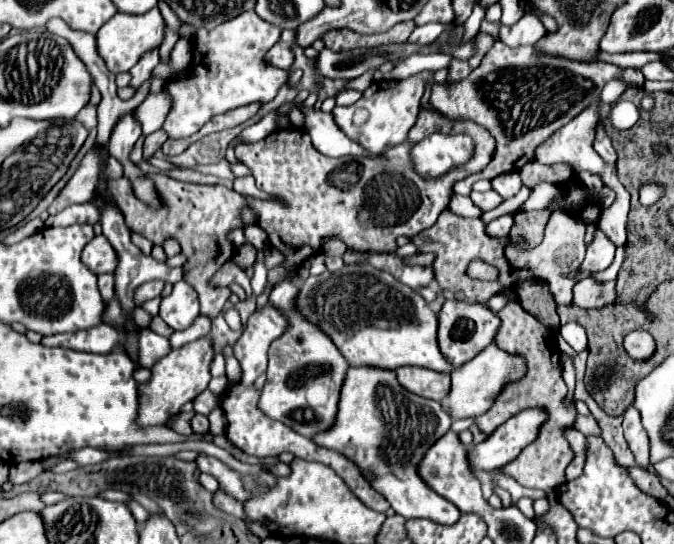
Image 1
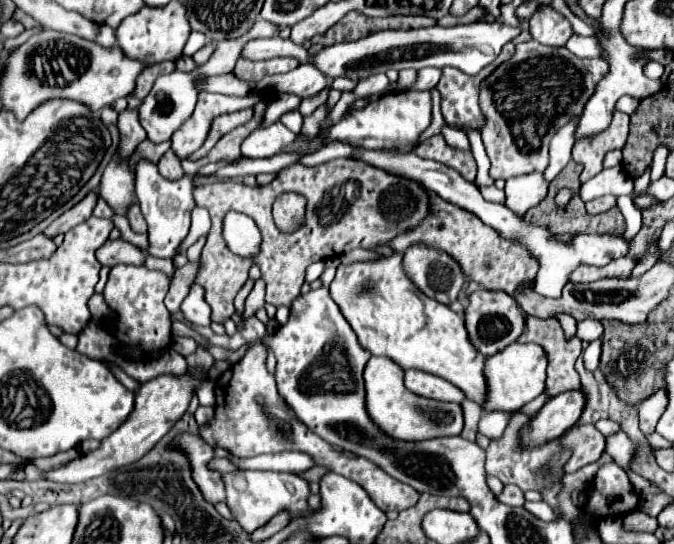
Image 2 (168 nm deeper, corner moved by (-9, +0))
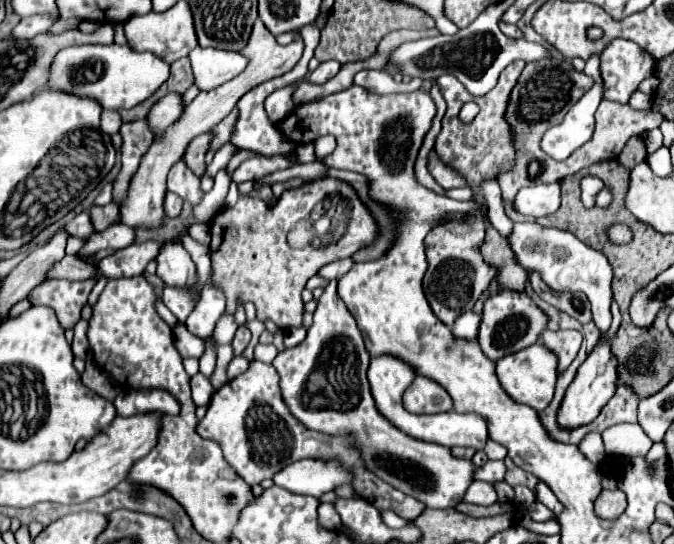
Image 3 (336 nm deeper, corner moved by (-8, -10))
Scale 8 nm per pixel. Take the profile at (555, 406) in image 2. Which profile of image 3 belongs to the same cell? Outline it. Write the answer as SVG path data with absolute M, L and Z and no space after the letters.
M602 341L596 345L596 349L588 355L588 359L580 365L578 375L566 389L566 395L562 399L562 405L558 409L558 427L564 429L576 429L580 425L588 425L596 419L600 409L610 401L610 397L616 391L616 357L610 351L610 345L604 345Z

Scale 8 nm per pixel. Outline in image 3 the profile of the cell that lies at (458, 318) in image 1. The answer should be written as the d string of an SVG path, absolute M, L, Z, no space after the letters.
M500 291L498 295L488 297L482 307L478 345L488 359L498 361L510 353L516 353L520 349L534 345L540 333L546 329L546 323L548 323L548 317L532 303L532 299L526 293Z

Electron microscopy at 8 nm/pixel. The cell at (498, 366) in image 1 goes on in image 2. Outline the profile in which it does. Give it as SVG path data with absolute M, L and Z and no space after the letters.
M513 343L503 351L487 357L485 363L485 377L489 385L487 393L487 409L501 409L501 411L517 411L537 395L545 391L545 369L547 369L547 355L535 343Z

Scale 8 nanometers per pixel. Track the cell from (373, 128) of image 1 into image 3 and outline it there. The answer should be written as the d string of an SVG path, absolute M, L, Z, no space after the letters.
M280 153L280 155L252 155L250 159L242 161L234 173L232 173L232 181L234 183L244 183L244 181L252 181L252 179L260 179L264 175L270 175L274 171L280 169L288 169L292 165L298 165L300 159L296 153Z

